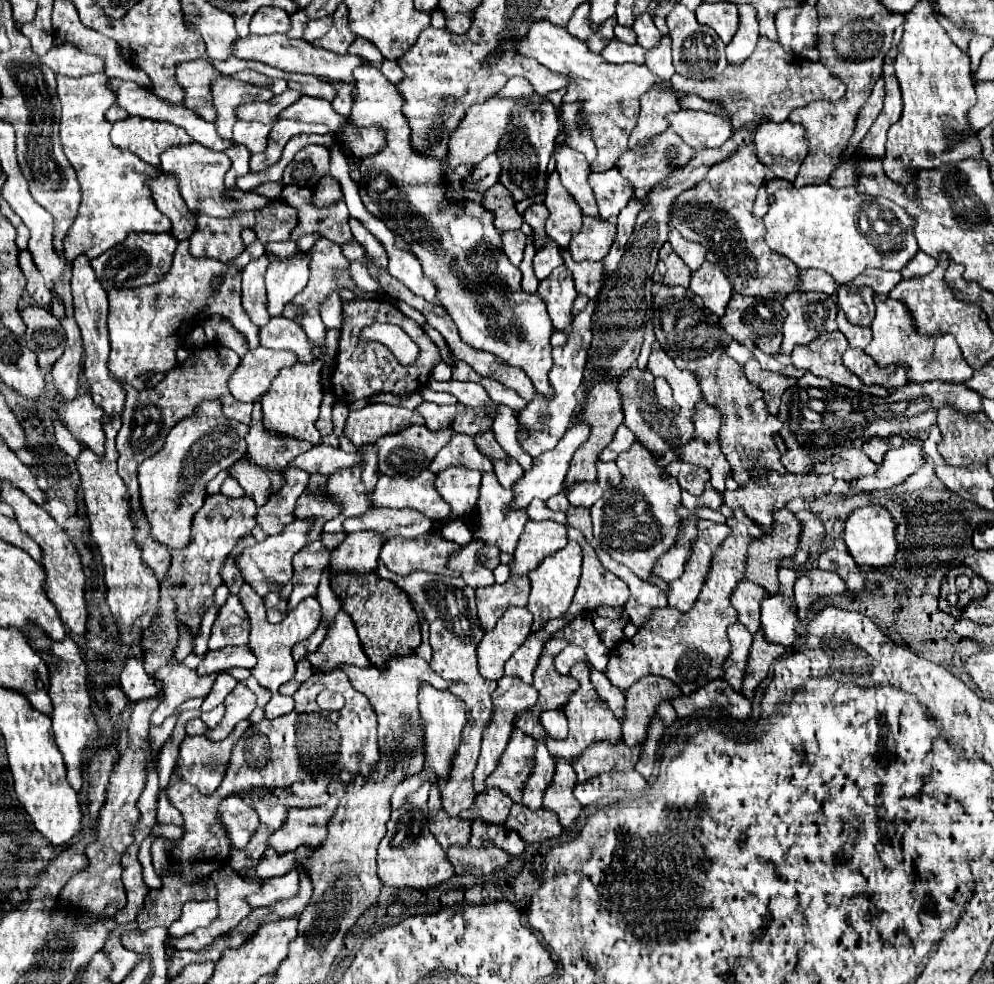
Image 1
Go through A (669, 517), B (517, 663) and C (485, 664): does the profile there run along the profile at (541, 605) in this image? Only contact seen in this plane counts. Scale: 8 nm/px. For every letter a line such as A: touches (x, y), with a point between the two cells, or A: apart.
A: apart
B: touches (547, 622)
C: touches (532, 618)

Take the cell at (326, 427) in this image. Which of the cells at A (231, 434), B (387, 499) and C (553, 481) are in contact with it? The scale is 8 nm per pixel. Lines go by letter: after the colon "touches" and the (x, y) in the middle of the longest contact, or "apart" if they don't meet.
A: apart
B: apart
C: apart

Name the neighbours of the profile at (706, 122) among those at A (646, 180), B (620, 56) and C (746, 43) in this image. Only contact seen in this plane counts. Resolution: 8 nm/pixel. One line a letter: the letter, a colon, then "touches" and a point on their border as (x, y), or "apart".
A: touches (682, 138)
B: apart
C: apart

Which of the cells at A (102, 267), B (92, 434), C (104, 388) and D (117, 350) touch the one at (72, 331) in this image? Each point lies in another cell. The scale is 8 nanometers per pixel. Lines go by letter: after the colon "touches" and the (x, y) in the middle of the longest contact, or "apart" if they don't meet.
A: apart
B: touches (69, 401)
C: touches (80, 339)
D: apart

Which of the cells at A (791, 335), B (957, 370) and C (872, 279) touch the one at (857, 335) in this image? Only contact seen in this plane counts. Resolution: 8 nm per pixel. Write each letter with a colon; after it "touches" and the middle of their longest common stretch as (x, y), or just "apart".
A: touches (835, 318)
B: touches (871, 337)
C: apart

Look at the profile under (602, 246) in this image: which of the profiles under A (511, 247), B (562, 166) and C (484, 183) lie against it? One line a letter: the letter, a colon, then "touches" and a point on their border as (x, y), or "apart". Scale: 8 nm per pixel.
A: apart
B: touches (592, 217)
C: apart

